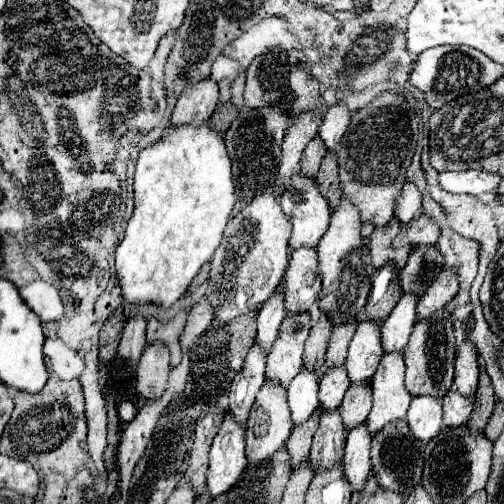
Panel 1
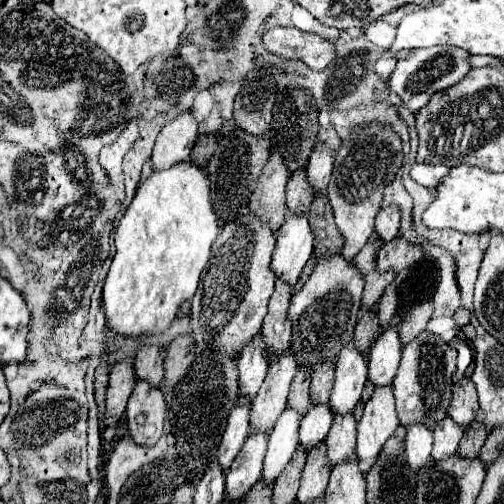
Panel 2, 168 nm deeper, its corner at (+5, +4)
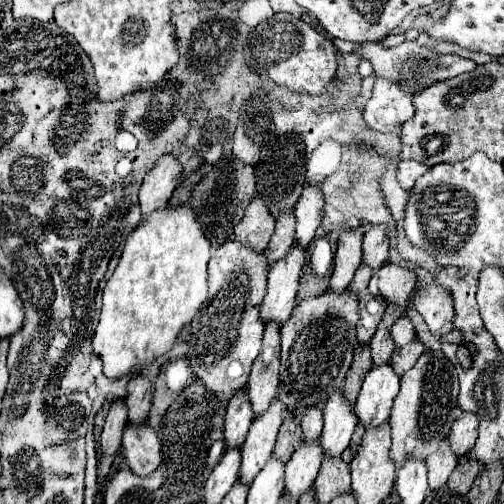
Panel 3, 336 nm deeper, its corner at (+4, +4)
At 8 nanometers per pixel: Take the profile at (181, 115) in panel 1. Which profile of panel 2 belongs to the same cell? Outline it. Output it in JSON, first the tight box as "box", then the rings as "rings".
{"box":[153,111,197,169],"rings":[[[183,111],[179,117],[167,121],[155,141],[153,169],[167,169],[179,161],[189,159],[189,153],[197,139],[197,127],[191,111]]]}

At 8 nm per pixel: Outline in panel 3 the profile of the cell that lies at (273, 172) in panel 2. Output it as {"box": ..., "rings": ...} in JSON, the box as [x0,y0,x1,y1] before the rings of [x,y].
{"box":[234,197,276,251],"rings":[[[256,197],[248,205],[242,221],[236,225],[234,239],[248,245],[254,251],[264,251],[274,233],[274,225],[276,219],[268,213],[266,201],[262,197]]]}

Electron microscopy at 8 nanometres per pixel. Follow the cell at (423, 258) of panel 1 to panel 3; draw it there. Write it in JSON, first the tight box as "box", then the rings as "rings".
{"box":[370,307,404,365],"rings":[[[388,307],[384,313],[382,323],[378,325],[376,335],[370,341],[370,349],[372,349],[372,363],[374,365],[386,365],[390,363],[392,351],[394,351],[394,341],[390,337],[390,329],[394,325],[394,321],[398,317],[404,317],[404,309],[396,309],[396,307]]]}

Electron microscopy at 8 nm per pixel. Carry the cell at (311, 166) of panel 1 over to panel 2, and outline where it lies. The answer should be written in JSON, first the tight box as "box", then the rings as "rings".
{"box":[287,169,313,213],"rings":[[[299,169],[299,173],[293,173],[287,183],[287,209],[295,213],[309,213],[311,201],[313,193],[311,185],[307,185],[307,171]]]}

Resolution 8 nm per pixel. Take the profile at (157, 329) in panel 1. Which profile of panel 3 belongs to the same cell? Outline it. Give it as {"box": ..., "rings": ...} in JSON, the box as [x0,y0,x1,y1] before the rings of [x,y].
{"box":[124,375,152,425],"rings":[[[140,375],[132,377],[128,383],[128,395],[124,399],[128,407],[128,423],[140,425],[146,421],[152,399],[152,383]]]}

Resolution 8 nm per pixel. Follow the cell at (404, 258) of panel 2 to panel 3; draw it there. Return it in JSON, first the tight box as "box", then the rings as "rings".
{"box":[370,263,414,307],"rings":[[[386,263],[384,267],[380,267],[380,271],[376,269],[370,279],[370,293],[382,295],[390,305],[396,307],[406,307],[412,291],[414,291],[414,273],[400,265]]]}

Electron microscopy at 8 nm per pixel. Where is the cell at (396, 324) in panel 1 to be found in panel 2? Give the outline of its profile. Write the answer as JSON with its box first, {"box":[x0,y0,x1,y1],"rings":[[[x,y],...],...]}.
{"box":[369,327,401,385],"rings":[[[383,327],[369,353],[369,381],[373,385],[389,385],[401,359],[401,337],[397,327]]]}

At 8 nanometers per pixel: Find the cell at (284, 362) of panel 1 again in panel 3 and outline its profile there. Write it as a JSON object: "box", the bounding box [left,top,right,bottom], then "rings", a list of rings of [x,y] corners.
{"box":[238,399,284,485],"rings":[[[274,399],[268,411],[252,423],[246,443],[242,445],[242,465],[238,473],[242,485],[252,485],[256,473],[260,473],[260,469],[268,463],[276,443],[278,429],[282,425],[284,411],[284,405],[278,399]]]}

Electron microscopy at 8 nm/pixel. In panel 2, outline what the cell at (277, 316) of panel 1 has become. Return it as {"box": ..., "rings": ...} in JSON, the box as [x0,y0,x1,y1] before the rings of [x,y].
{"box":[237,333,267,399],"rings":[[[257,333],[255,341],[243,349],[243,353],[237,357],[239,367],[239,389],[249,397],[255,399],[265,373],[267,373],[267,357],[263,357],[263,335]]]}

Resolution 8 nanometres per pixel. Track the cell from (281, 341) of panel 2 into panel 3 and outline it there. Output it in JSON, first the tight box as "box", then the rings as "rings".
{"box":[248,323,280,419],"rings":[[[274,323],[266,325],[262,349],[252,363],[248,381],[248,399],[252,405],[252,419],[260,417],[272,403],[278,389],[278,367],[280,367],[280,333]]]}

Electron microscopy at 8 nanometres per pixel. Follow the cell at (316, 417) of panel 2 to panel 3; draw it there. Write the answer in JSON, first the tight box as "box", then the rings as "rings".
{"box":[284,443,322,501],"rings":[[[320,443],[316,445],[300,445],[296,453],[286,463],[286,479],[284,479],[284,493],[298,501],[306,491],[314,487],[314,479],[318,475],[322,461]]]}

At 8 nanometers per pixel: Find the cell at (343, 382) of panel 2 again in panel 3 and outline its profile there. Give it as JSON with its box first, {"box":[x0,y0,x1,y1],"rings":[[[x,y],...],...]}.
{"box":[320,389,356,457],"rings":[[[342,389],[332,393],[324,407],[324,431],[320,437],[324,457],[340,457],[350,443],[350,437],[356,429],[354,409],[346,405]]]}

